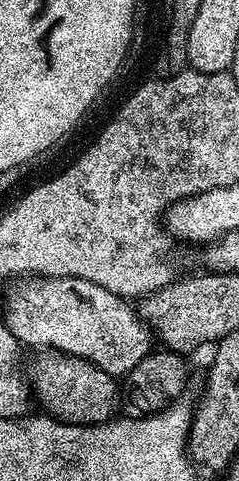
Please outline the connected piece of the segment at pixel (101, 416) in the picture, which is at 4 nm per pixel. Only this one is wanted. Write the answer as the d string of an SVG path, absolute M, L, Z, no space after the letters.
M46 350L34 360L34 369L29 369L28 379L32 385L33 395L43 404L45 411L53 419L68 424L104 424L115 419L117 408L120 408L120 384L115 377L100 370L92 362L82 360L78 356L69 356L67 352Z

